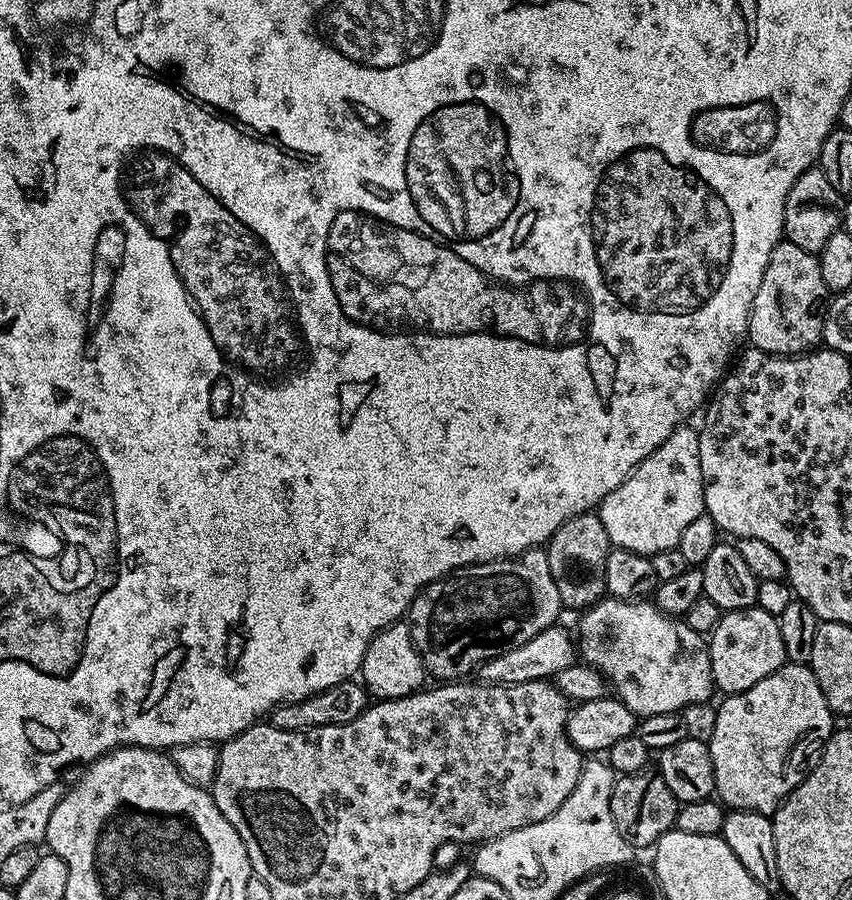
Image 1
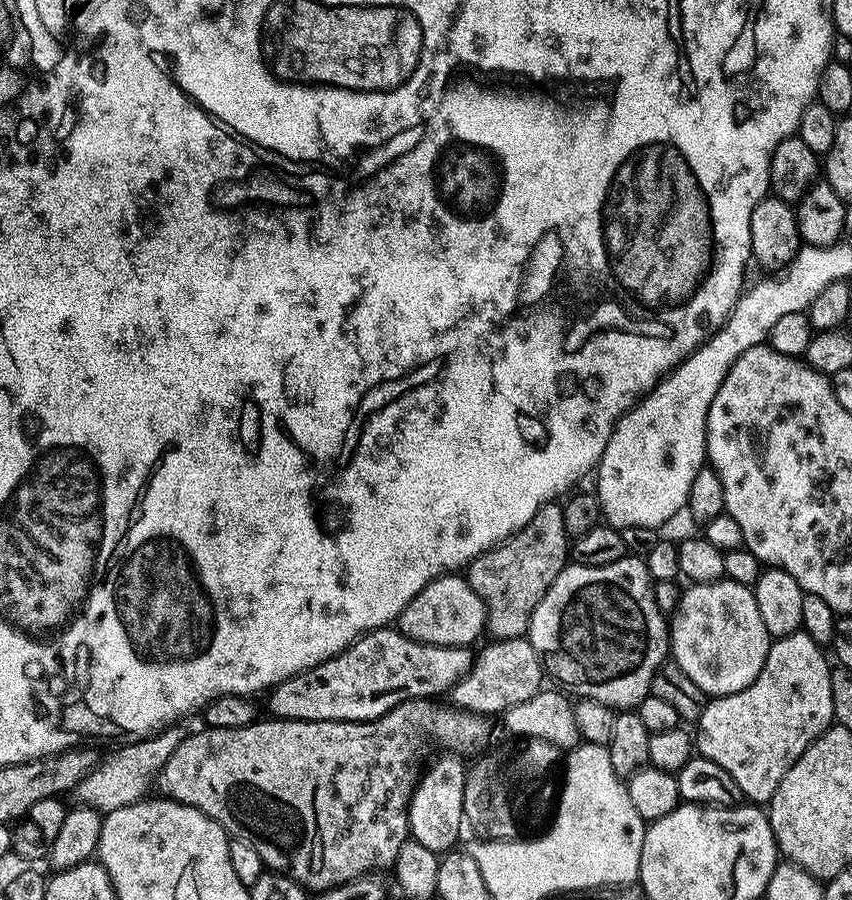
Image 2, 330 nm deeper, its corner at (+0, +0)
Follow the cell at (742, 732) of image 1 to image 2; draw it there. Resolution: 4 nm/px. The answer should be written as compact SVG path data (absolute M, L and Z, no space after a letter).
M802 630L773 639L768 645L766 662L750 687L729 696L709 699L698 721L700 729L694 732L694 744L699 755L710 758L710 762L718 762L718 766L738 782L741 797L760 806L767 805L774 790L778 790L778 782L786 778L786 770L790 770L790 766L794 766L794 762L798 762L804 751L833 723L832 668L824 652L825 649Z

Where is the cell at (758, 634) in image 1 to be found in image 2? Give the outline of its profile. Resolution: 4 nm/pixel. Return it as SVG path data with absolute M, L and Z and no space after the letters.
M727 578L687 587L670 616L671 659L709 697L729 696L750 687L766 662L770 643L762 614L758 614L755 591Z

